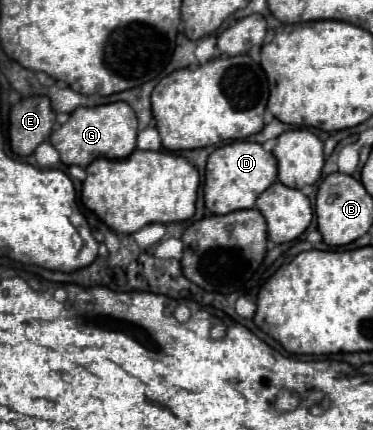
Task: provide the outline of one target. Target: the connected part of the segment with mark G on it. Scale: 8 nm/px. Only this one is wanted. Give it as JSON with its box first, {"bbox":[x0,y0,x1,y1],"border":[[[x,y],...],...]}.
{"bbox":[50,102,138,168],"border":[[[112,102],[112,104],[94,106],[94,108],[76,108],[70,114],[70,120],[66,124],[62,124],[58,130],[52,132],[50,144],[60,152],[60,160],[66,166],[78,164],[78,166],[86,168],[92,160],[96,160],[100,156],[106,156],[106,158],[126,158],[126,156],[130,156],[130,152],[136,148],[136,134],[138,134],[138,122],[136,122],[136,116],[132,116],[132,108],[126,102]]]}

